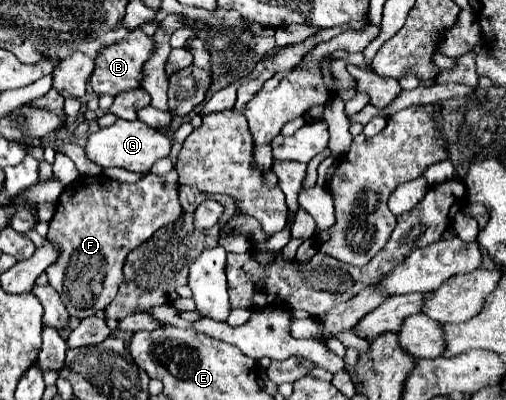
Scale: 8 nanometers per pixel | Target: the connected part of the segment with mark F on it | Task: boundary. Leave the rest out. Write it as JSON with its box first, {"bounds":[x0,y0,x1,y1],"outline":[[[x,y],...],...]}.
{"bounds":[47,169,181,319],"outline":[[[175,169],[163,177],[147,173],[133,185],[113,181],[105,175],[79,177],[67,185],[49,223],[47,239],[57,247],[59,257],[57,263],[47,267],[47,275],[69,315],[85,319],[103,311],[117,295],[127,253],[147,241],[159,227],[179,217],[181,205],[177,199]]]}

